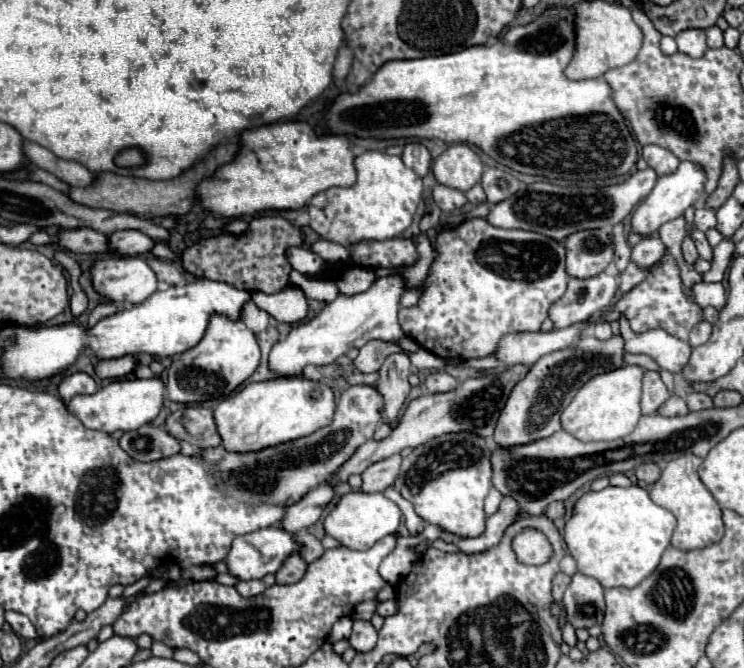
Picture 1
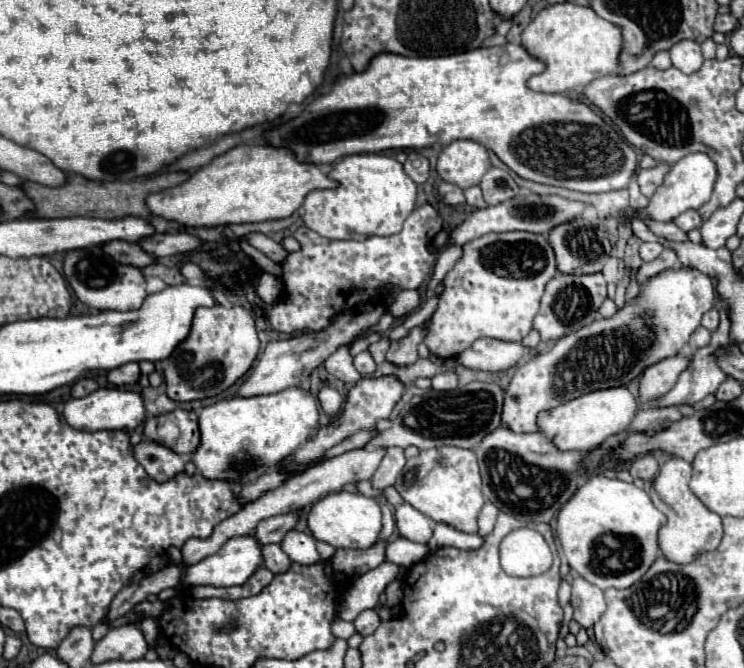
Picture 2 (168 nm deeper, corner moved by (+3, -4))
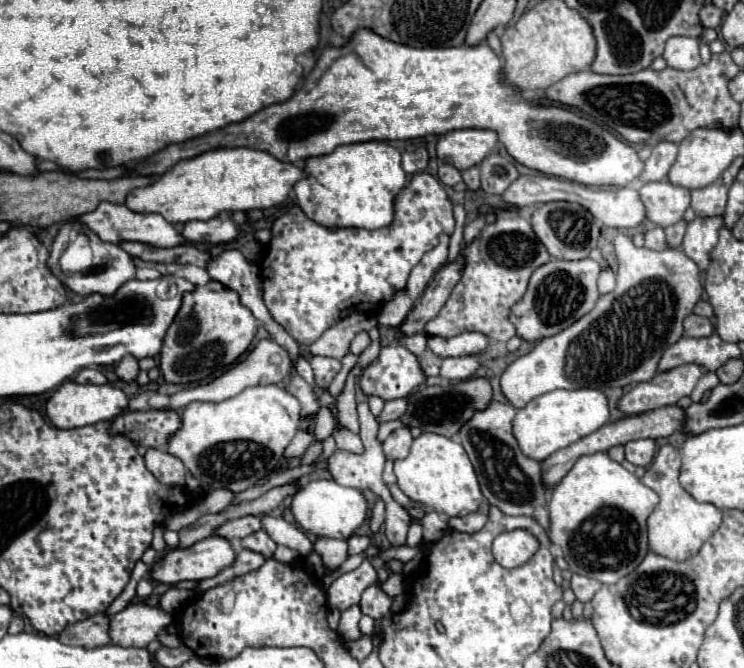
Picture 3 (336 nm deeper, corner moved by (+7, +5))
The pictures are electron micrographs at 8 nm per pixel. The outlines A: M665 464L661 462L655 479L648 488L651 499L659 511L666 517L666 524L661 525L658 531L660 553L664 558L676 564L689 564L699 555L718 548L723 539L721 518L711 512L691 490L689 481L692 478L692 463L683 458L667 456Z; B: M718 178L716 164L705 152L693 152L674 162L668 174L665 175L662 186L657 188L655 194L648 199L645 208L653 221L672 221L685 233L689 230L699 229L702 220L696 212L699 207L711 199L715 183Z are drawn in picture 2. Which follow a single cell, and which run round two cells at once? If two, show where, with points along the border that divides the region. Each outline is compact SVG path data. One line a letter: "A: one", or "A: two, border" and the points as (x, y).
A: one
B: two, border (696, 210), (686, 209), (679, 213), (672, 221)

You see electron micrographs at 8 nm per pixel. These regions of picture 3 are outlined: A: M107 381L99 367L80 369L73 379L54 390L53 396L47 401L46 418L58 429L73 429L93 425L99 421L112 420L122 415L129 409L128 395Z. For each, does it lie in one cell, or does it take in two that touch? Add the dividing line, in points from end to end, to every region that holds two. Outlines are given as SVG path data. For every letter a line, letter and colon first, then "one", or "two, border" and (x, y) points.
A: two, border (72, 379), (79, 383), (106, 382)

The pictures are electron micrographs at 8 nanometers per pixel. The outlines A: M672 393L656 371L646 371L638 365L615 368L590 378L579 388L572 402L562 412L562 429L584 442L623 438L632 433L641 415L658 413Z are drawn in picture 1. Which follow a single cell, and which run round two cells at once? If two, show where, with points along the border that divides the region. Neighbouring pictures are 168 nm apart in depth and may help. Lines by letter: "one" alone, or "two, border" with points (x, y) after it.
A: two, border (646, 371), (642, 376), (640, 393), (641, 414)

